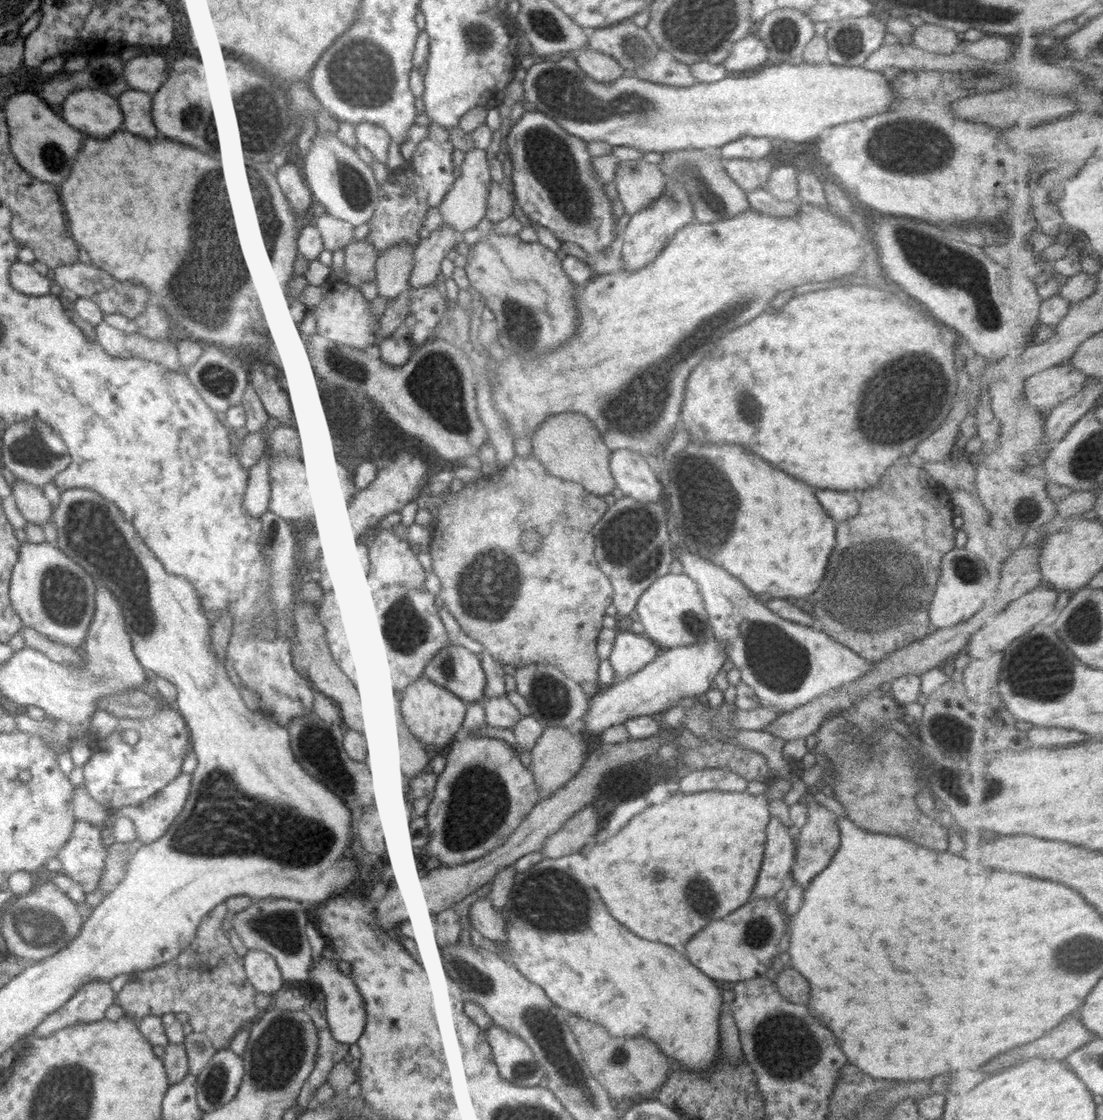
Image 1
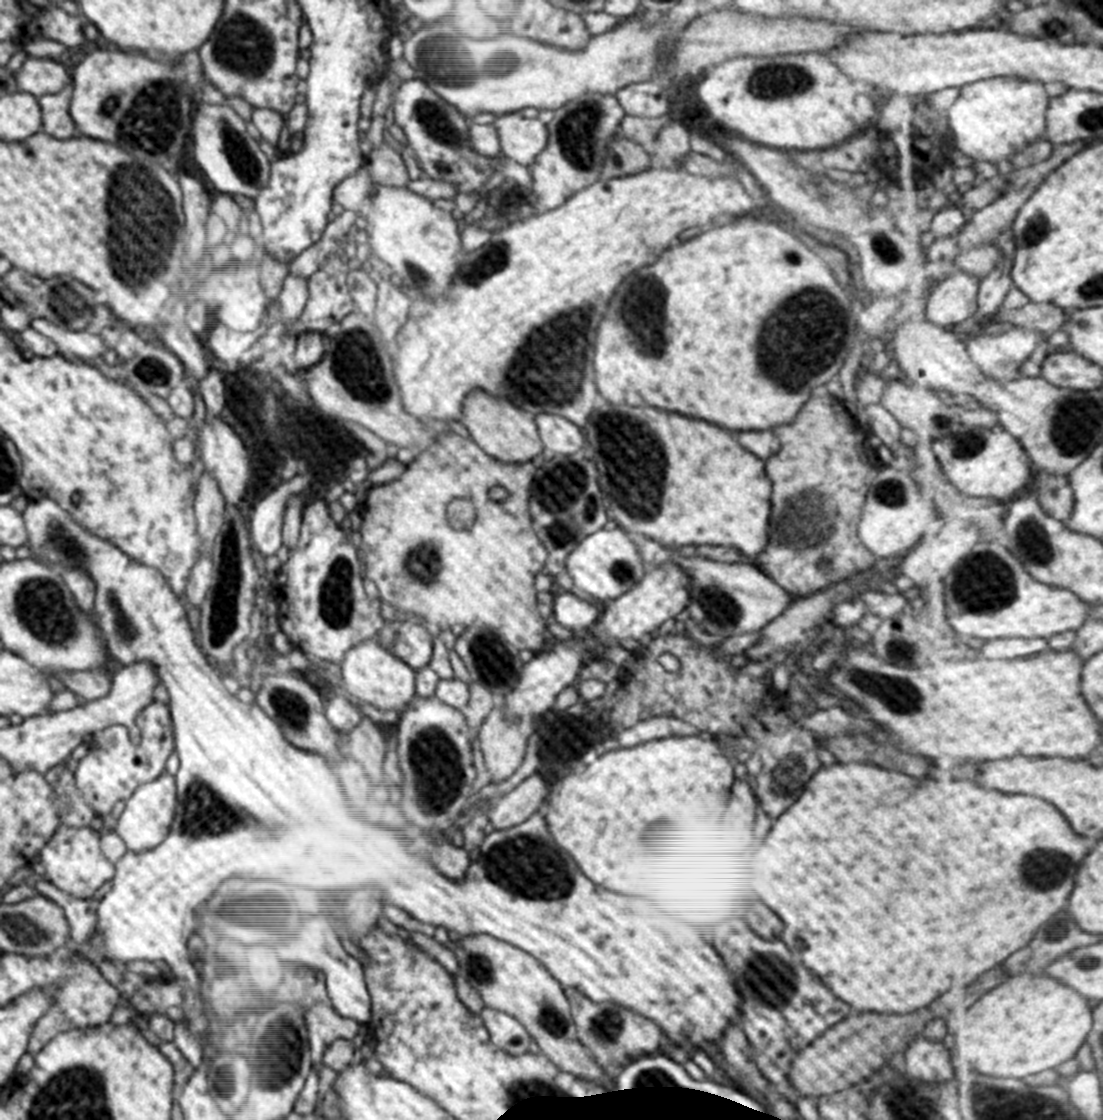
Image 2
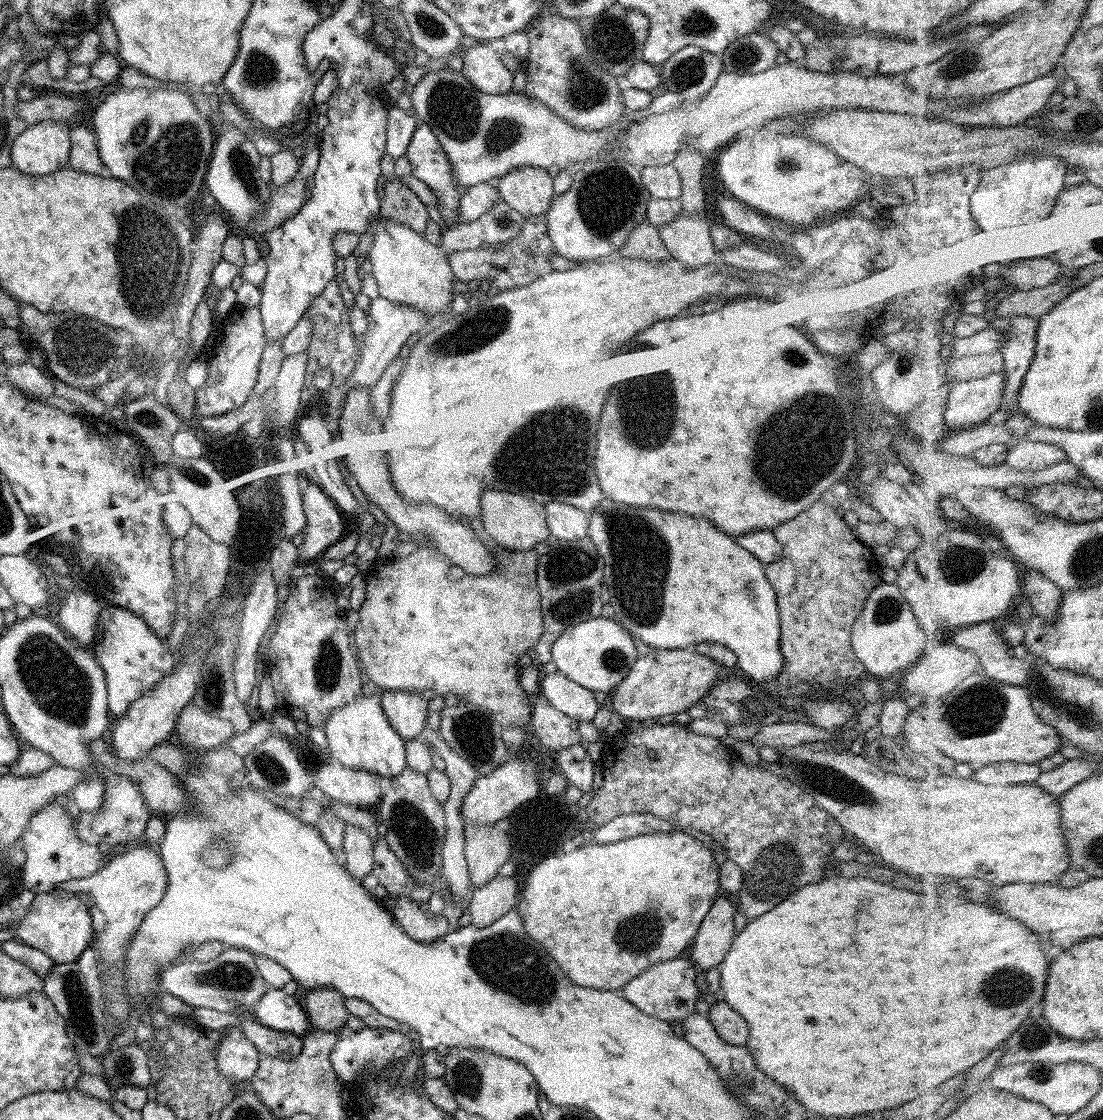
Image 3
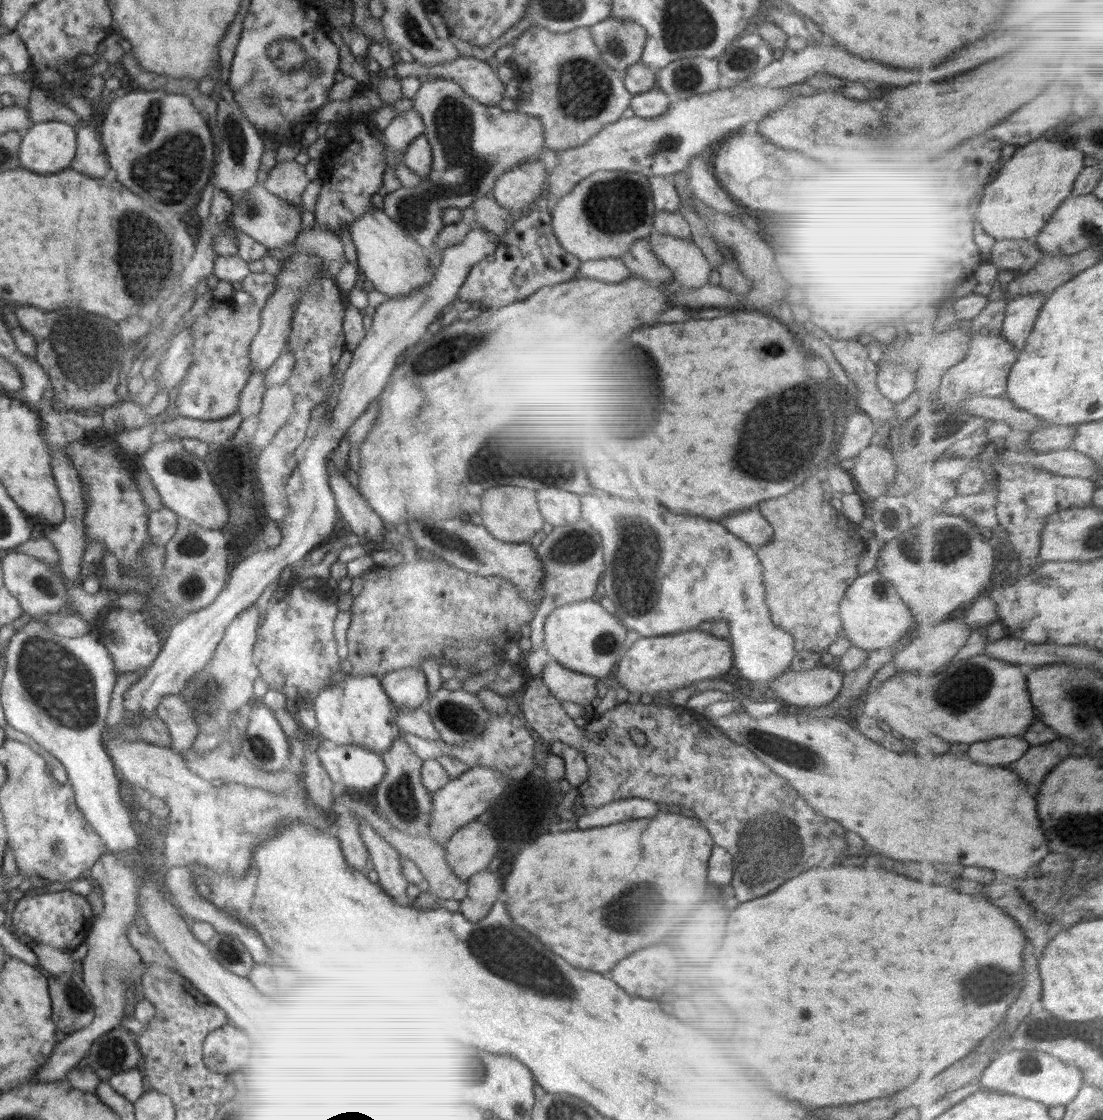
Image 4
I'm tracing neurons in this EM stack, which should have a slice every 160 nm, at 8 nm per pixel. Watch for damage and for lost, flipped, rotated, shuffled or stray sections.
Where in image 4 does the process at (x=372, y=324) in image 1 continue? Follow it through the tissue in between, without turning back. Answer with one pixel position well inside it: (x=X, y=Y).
(x=221, y=365)

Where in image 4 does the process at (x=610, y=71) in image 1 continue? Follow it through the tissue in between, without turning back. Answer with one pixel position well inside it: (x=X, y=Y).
(x=481, y=82)

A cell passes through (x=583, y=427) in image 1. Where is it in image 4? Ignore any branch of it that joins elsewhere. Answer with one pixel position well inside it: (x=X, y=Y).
(x=509, y=513)

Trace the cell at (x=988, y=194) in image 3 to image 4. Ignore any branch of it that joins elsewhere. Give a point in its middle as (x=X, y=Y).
(x=1043, y=175)

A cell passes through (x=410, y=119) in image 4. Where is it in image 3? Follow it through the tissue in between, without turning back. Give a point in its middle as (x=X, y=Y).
(x=401, y=124)

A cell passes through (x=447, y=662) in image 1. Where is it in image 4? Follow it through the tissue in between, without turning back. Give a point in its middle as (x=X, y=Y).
(x=407, y=688)

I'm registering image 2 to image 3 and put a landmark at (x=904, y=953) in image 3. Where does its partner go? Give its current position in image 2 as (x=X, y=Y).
(x=924, y=844)

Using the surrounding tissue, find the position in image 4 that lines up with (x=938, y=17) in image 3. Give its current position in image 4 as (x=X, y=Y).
(x=942, y=31)

